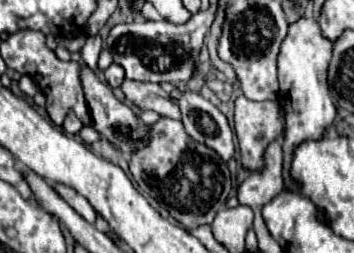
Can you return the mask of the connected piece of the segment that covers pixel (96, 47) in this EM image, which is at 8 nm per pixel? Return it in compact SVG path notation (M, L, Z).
M90 35L88 41L86 41L86 45L82 47L82 63L88 69L96 71L98 69L98 55L100 55L100 51L102 51L100 35Z

